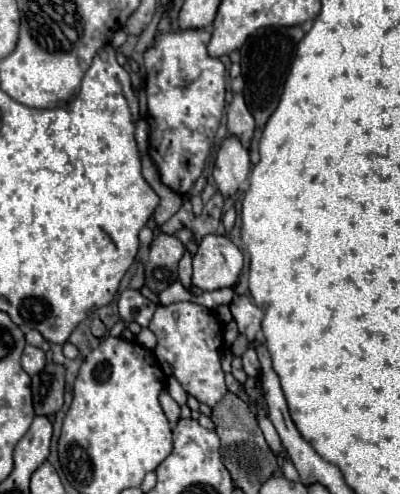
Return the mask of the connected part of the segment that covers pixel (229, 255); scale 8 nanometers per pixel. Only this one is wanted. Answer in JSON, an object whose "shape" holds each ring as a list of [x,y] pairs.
{"shape":[[[205,235],[193,255],[193,285],[201,291],[233,287],[243,267],[243,253],[223,235]]]}

